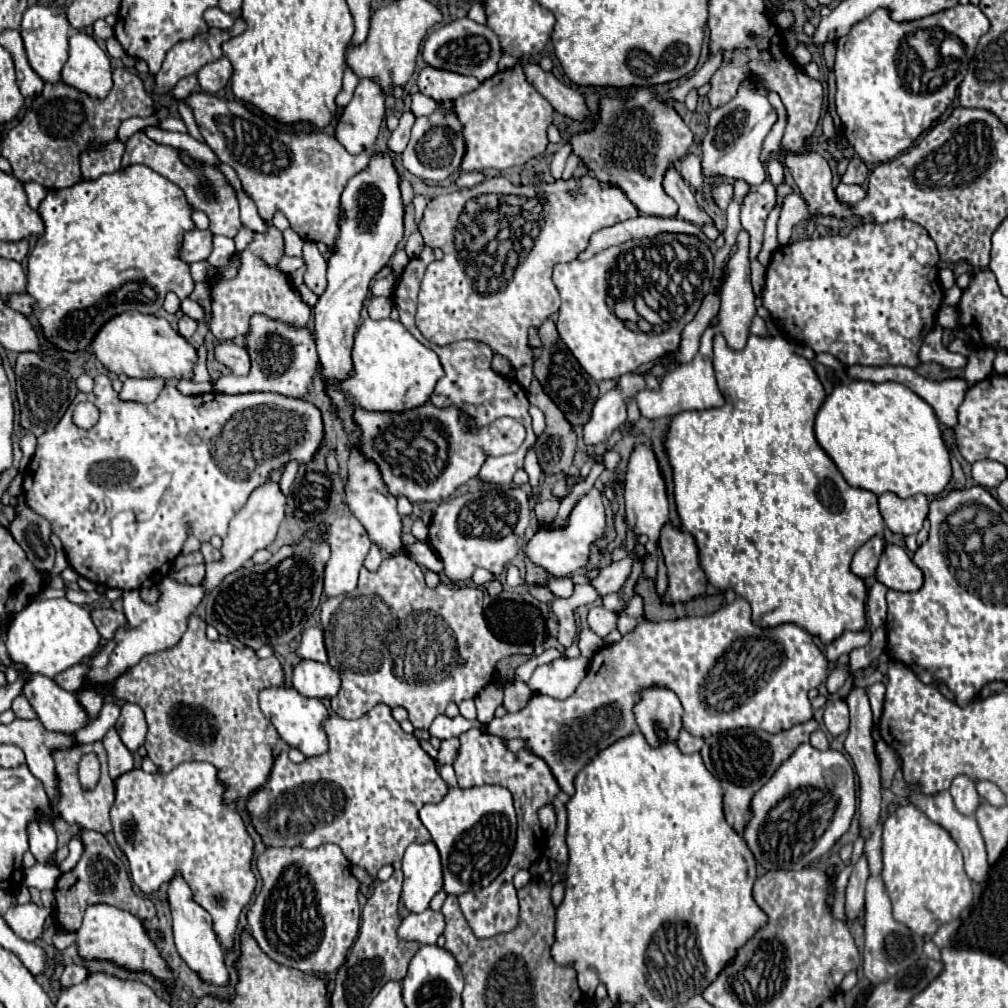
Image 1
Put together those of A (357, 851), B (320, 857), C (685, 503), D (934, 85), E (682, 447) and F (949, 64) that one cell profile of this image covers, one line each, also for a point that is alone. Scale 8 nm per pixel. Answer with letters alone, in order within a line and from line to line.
A
B
C E
D F

